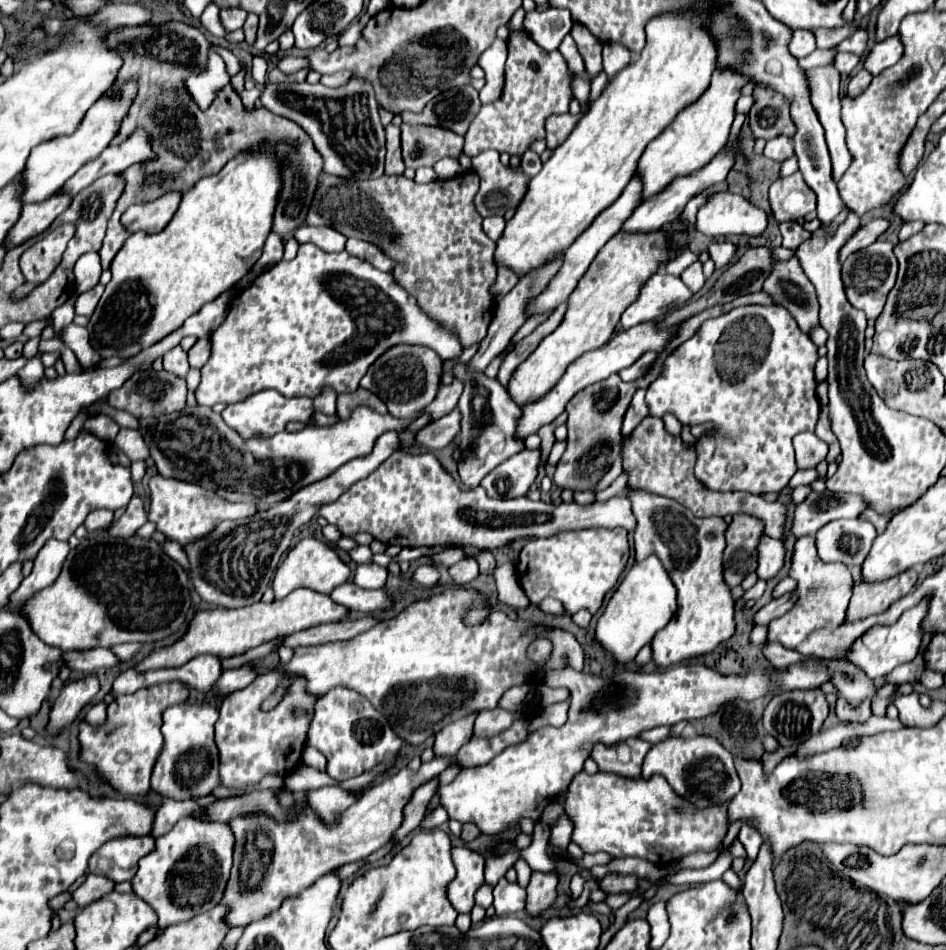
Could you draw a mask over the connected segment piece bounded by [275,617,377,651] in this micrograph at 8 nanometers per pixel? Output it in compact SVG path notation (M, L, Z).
M371 617L343 621L343 623L321 623L321 625L315 625L315 627L309 627L309 629L303 629L299 633L285 637L283 641L279 641L275 645L275 651L279 651L283 645L295 649L295 647L303 647L303 645L323 645L323 643L333 643L333 641L347 641L347 639L371 629L373 623L377 623L377 621Z

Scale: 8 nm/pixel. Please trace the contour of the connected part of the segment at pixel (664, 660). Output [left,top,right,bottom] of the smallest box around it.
[627,491,735,667]

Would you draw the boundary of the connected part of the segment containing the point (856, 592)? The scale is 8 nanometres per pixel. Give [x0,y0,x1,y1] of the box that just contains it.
[845,569,917,623]

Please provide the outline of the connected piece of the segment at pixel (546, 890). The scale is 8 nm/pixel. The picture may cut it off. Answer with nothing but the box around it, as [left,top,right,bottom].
[525,873,559,917]

